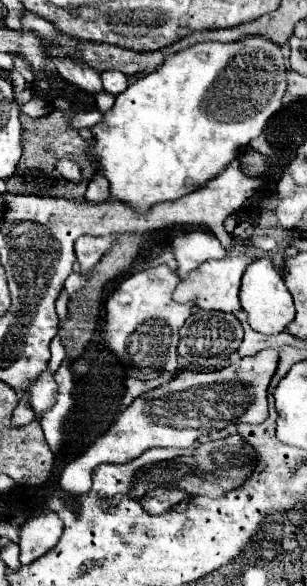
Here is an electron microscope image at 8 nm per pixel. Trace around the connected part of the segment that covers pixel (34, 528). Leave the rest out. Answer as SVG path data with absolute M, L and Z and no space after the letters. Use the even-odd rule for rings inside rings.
M40 512L20 526L20 562L32 564L46 554L62 536L62 520L56 512Z

